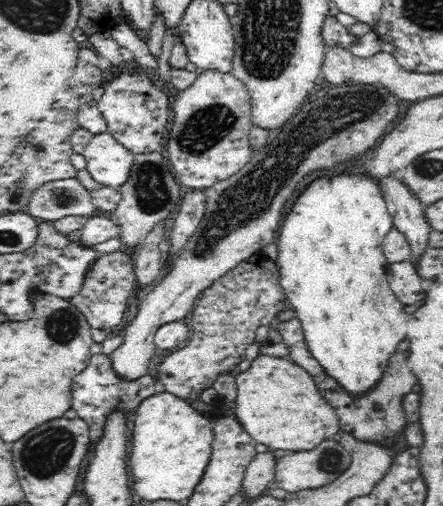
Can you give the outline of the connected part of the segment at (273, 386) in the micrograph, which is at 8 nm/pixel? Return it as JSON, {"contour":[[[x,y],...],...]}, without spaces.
{"contour":[[[262,353],[252,355],[251,367],[245,373],[236,376],[237,396],[235,415],[245,431],[257,441],[271,449],[289,449],[289,451],[311,451],[325,439],[331,439],[339,431],[339,419],[333,407],[321,397],[313,377],[299,365],[295,365],[289,357],[275,357]]]}

